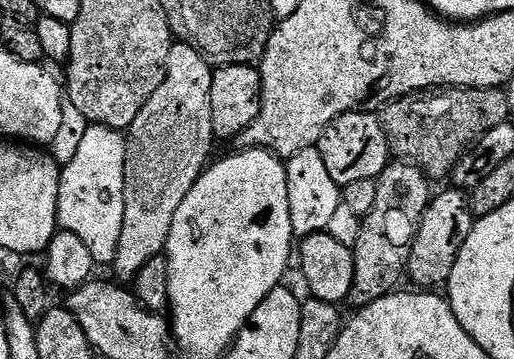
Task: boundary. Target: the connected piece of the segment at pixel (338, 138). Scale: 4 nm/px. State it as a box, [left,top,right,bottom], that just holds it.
[317,110,392,188]

